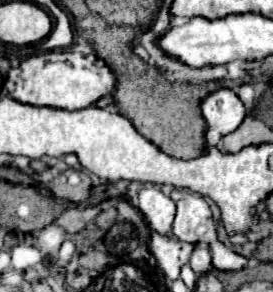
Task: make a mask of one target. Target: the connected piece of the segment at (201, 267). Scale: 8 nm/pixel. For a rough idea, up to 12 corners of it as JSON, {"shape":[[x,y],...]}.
{"shape":[[207,246],[195,248],[191,266],[199,276],[211,268]]}

